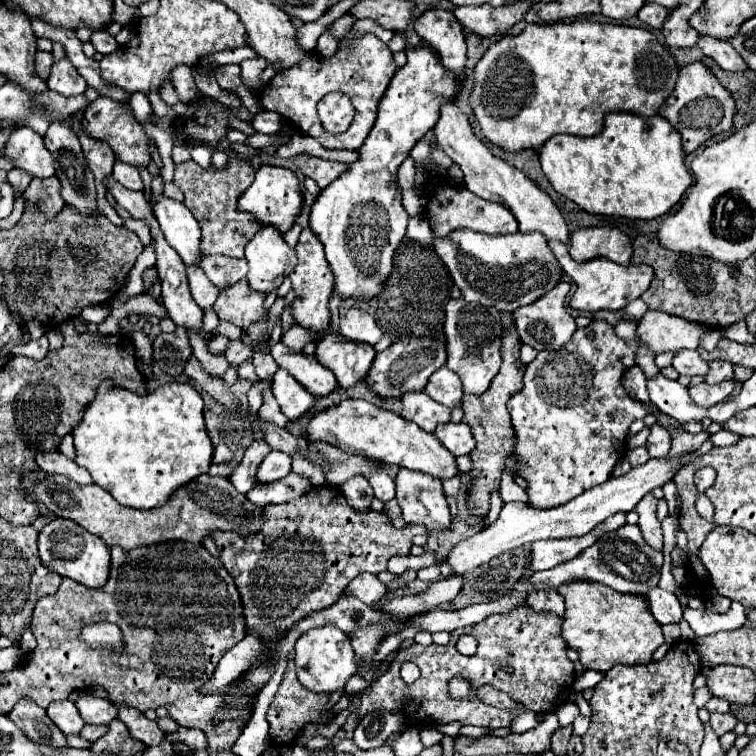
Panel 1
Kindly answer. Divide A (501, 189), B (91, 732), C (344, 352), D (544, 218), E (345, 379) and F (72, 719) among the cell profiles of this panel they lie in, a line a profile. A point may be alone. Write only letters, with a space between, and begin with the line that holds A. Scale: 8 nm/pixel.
A D
B
C E
F

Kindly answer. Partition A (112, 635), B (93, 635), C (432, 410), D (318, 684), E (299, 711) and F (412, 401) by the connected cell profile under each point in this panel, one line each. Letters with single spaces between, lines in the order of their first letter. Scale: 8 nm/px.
A B
C F
D
E

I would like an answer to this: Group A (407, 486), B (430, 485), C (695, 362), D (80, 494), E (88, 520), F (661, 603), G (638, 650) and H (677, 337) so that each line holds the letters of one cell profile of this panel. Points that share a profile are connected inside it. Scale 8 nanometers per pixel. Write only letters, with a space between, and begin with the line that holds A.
A B
C
D E
F
G
H

